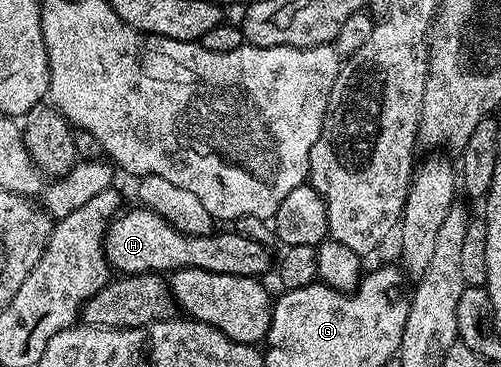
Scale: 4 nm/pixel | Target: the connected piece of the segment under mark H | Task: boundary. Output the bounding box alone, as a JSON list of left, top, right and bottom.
[104,206,271,278]

